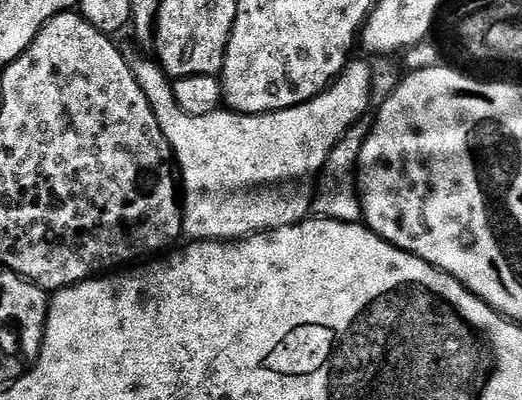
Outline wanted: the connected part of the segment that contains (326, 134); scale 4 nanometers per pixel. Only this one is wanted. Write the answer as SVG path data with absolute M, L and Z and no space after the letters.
M132 57L132 73L138 79L158 127L172 148L182 182L182 208L184 210L183 236L189 240L244 240L284 226L297 225L313 212L314 186L331 152L348 130L357 124L373 104L371 77L373 66L364 61L349 62L348 68L325 91L305 105L280 109L277 113L233 113L221 111L210 115L186 115L178 107L172 90L173 82L159 64L144 57Z

